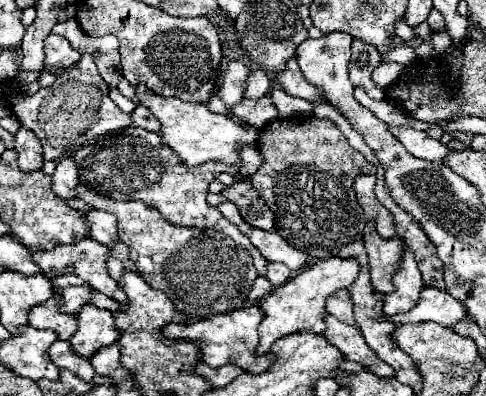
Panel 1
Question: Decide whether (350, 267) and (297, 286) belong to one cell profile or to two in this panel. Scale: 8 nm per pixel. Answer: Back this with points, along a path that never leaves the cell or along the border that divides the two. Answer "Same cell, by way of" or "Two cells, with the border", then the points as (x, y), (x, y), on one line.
Same cell, by way of (317, 286)

